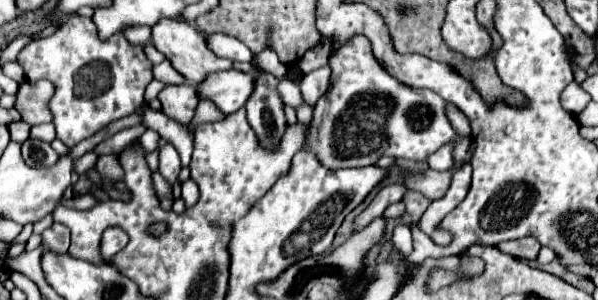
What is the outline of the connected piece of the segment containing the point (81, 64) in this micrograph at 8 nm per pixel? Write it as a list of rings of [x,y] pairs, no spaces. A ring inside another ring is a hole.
[[[73,16],[65,24],[61,24],[59,30],[53,36],[33,40],[31,44],[27,44],[21,50],[17,62],[25,70],[25,78],[27,78],[29,84],[35,84],[37,80],[45,78],[55,86],[55,94],[49,100],[49,110],[53,114],[53,124],[55,124],[55,130],[57,130],[57,138],[63,144],[67,144],[69,148],[73,148],[81,140],[93,136],[95,132],[103,130],[109,122],[133,114],[143,104],[145,88],[153,80],[153,72],[151,72],[153,64],[145,56],[143,46],[129,44],[127,38],[123,36],[123,32],[113,34],[107,40],[101,40],[93,20],[85,18],[85,16]]]

